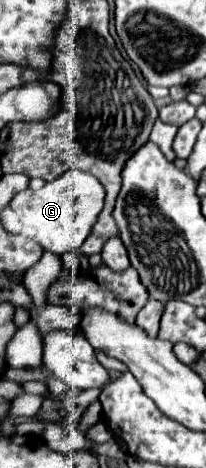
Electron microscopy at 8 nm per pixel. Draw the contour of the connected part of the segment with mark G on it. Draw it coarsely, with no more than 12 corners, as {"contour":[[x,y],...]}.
{"contour":[[70,169],[34,191],[22,231],[46,251],[80,249],[104,187]]}

